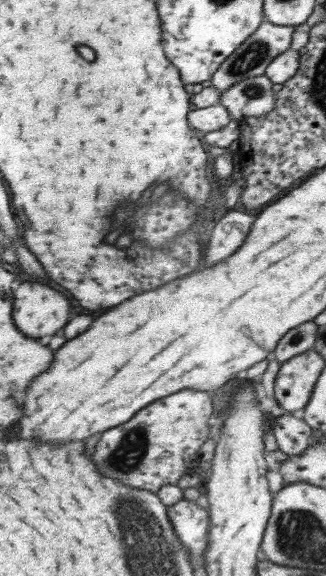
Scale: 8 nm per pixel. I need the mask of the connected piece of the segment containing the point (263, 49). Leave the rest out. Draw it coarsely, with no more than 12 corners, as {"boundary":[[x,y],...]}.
{"boundary":[[265,19],[218,68],[211,86],[223,94],[264,75],[290,49],[296,25]]}

